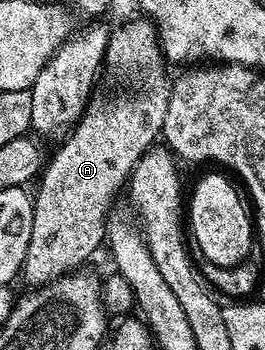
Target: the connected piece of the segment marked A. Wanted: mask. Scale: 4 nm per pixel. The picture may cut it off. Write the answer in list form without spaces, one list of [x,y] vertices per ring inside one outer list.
[[[148,20],[140,21],[129,22],[118,30],[114,29],[109,35],[103,70],[106,75],[109,73],[113,77],[114,84],[118,86],[117,92],[106,100],[105,106],[93,104],[85,110],[76,126],[68,131],[64,139],[66,142],[58,148],[53,159],[50,157],[44,163],[40,172],[39,181],[36,183],[37,194],[35,190],[32,195],[31,240],[27,244],[27,256],[23,260],[20,273],[22,279],[26,278],[30,282],[30,287],[48,286],[64,274],[84,267],[85,261],[100,246],[102,249],[107,238],[109,216],[114,209],[113,200],[117,192],[120,188],[122,191],[128,183],[141,157],[153,149],[162,137],[161,129],[163,120],[167,120],[171,82],[168,77],[165,79],[167,62],[159,45],[156,26]]]

